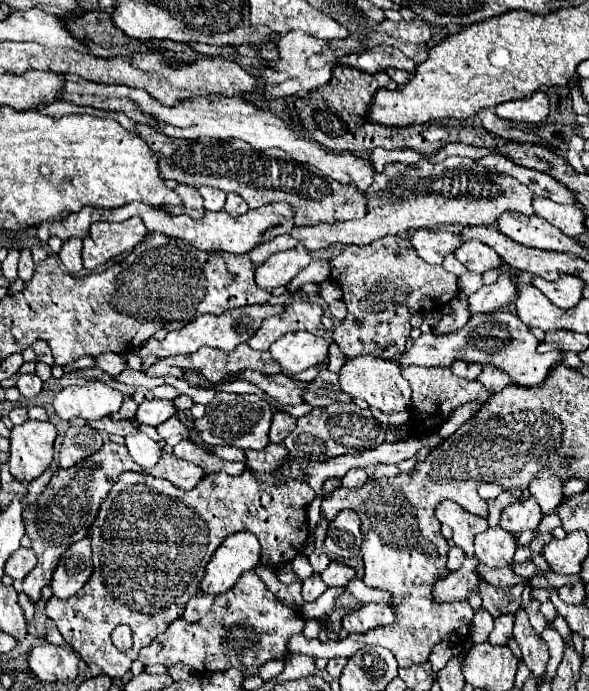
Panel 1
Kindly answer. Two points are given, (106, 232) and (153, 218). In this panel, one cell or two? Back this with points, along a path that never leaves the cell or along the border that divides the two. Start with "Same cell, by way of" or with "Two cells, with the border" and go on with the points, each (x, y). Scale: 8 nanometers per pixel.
Two cells, with the border (93, 222), (117, 223), (127, 221), (130, 217), (138, 216), (142, 218), (149, 232)

